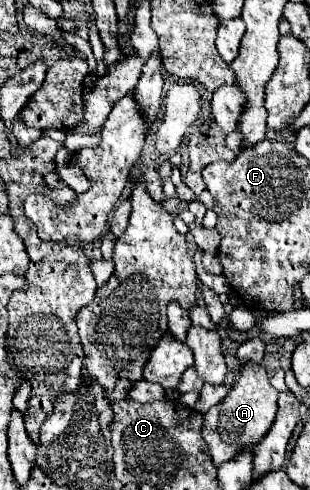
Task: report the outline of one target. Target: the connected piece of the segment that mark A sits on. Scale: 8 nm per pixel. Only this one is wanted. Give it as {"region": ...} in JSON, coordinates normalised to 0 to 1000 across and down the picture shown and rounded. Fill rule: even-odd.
{"region":[[[797,739],[771,751],[739,808],[661,841],[661,865],[648,873],[694,955],[752,939],[784,914],[810,914],[848,898],[894,849],[894,804],[900,800],[874,788],[861,759],[835,743]]]}

